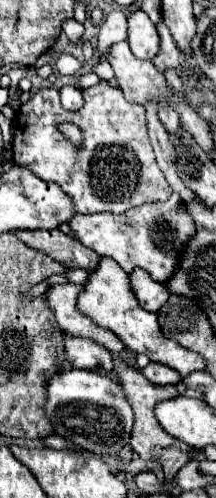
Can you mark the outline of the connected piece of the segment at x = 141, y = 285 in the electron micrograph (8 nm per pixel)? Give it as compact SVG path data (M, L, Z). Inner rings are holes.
M135 269L129 277L131 277L133 293L143 309L159 311L163 303L169 299L169 291L165 289L165 285L159 281L153 281L145 269Z

